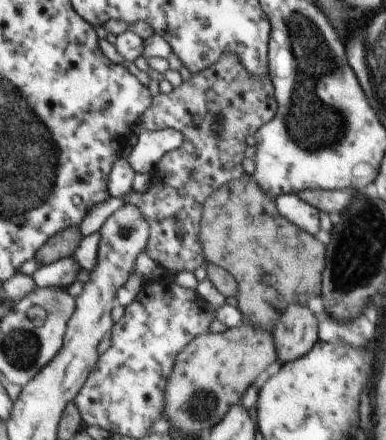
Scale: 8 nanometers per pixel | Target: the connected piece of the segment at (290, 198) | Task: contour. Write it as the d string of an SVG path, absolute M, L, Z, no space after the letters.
M281 194L275 198L277 209L298 228L316 236L321 230L319 209L304 202L296 194Z

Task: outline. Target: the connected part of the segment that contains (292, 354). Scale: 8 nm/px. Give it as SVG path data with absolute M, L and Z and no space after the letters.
M290 303L272 329L277 357L287 363L304 356L319 340L318 329L319 316L307 306Z

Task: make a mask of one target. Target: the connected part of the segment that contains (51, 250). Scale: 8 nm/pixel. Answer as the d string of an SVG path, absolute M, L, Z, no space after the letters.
M68 227L54 236L51 236L46 244L43 244L34 255L34 260L40 267L52 264L57 260L72 257L83 239L79 227Z

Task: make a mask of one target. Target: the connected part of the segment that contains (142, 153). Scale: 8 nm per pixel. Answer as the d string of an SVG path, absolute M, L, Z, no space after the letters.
M142 116L138 117L136 123L140 126L139 139L127 157L128 163L136 172L152 173L164 154L182 144L183 134L174 129L148 130L143 125Z

